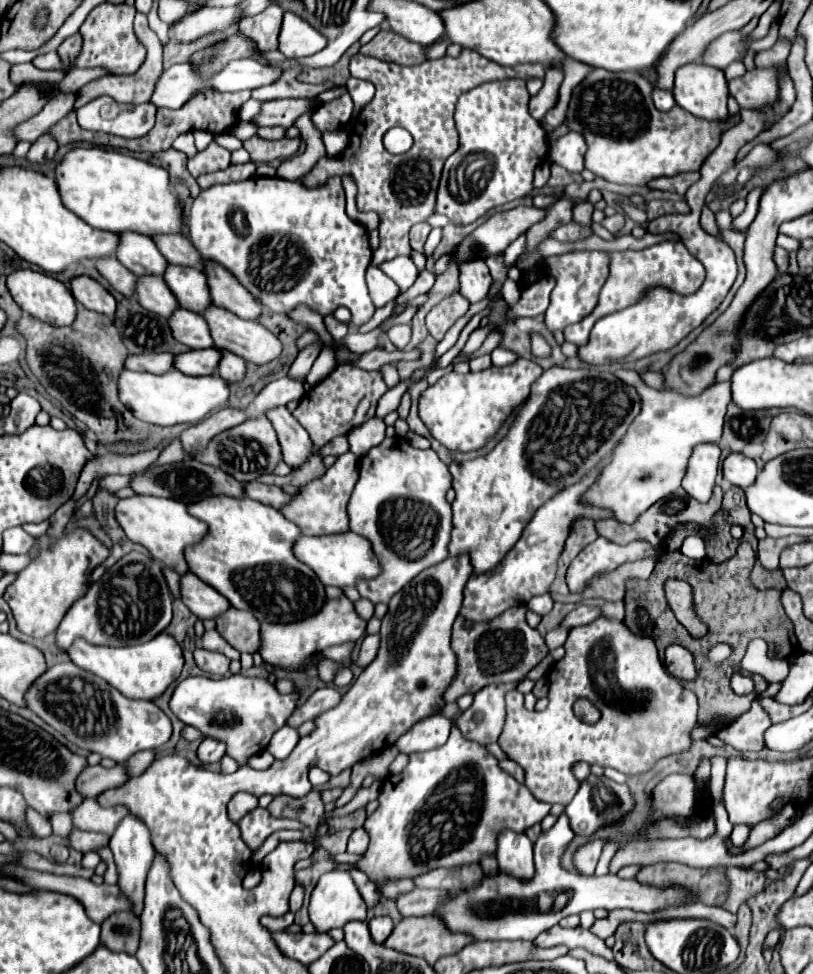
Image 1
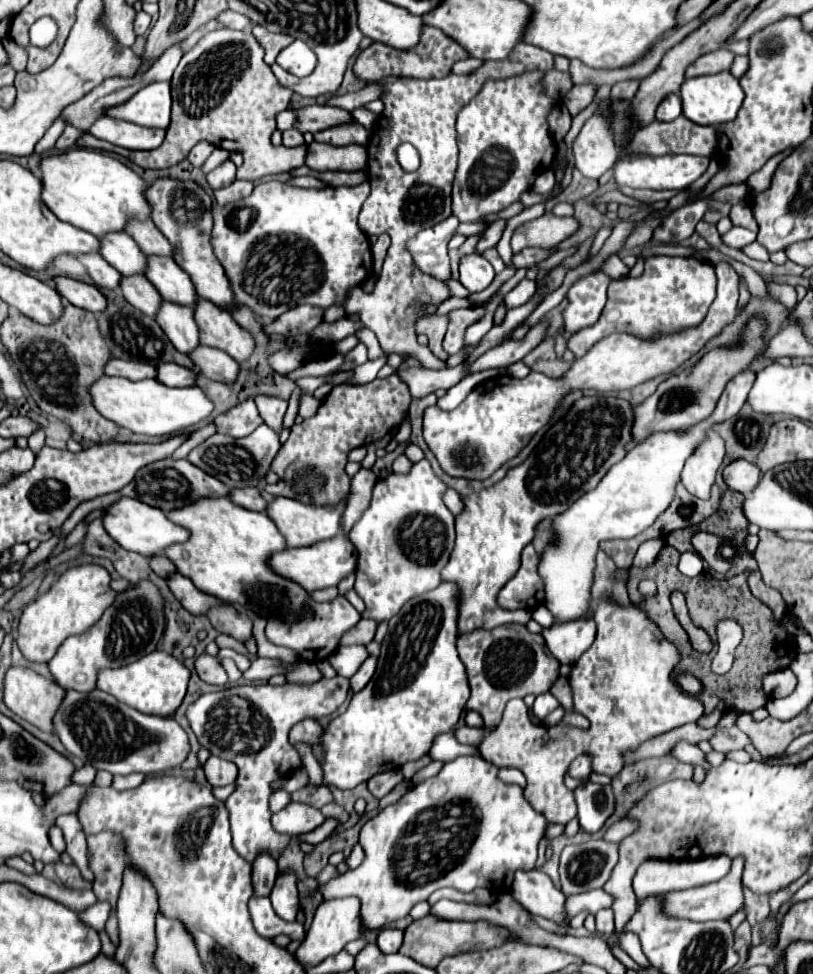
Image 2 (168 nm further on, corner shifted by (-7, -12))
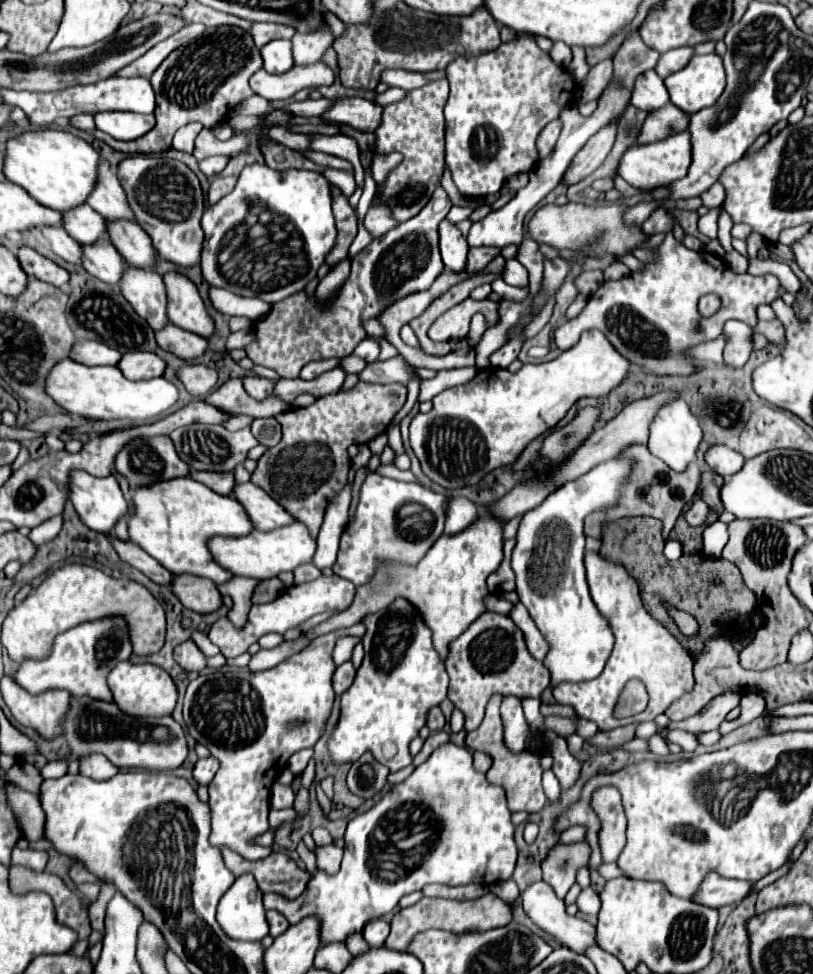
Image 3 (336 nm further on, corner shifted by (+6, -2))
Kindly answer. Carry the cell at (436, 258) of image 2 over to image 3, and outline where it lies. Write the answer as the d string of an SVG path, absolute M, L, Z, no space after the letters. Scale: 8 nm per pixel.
M438 187L434 191L432 199L428 201L428 205L416 217L396 225L386 235L374 239L364 251L360 251L352 259L352 273L350 273L348 281L338 291L336 299L332 299L324 307L316 301L316 297L308 297L304 291L300 291L296 295L290 295L288 299L284 299L280 303L274 303L272 311L262 321L256 323L256 339L246 347L248 357L256 365L264 365L264 367L274 369L280 377L292 379L292 377L298 377L300 369L308 361L350 355L354 351L354 347L366 337L364 329L360 327L360 319L364 321L364 319L370 319L370 317L378 317L390 303L394 303L402 295L428 289L430 283L434 283L434 279L444 271L442 257L438 255L438 223L448 215L450 207L452 207L452 203L450 203L446 191L442 187Z

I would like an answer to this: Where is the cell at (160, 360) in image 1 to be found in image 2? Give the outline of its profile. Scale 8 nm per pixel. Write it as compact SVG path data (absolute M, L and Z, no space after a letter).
M109 359L105 365L105 375L119 375L131 381L139 381L145 377L155 377L155 367L147 363L135 363L125 359Z

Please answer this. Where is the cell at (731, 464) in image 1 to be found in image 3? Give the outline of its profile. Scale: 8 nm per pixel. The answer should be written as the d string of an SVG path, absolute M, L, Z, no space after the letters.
M712 445L706 451L706 463L714 473L726 479L744 467L744 457L738 451L728 449L726 445Z

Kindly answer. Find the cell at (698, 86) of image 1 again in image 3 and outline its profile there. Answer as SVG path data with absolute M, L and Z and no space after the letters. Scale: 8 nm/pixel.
M716 53L694 55L694 59L674 75L664 79L670 93L670 101L692 115L704 107L718 101L726 87L726 75L722 67L722 57Z

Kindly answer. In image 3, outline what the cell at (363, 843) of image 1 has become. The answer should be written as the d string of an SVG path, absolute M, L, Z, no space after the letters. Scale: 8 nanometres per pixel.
M326 845L326 847L318 847L316 849L316 857L318 857L318 869L326 871L326 873L336 873L342 861L344 849L336 847L336 845Z

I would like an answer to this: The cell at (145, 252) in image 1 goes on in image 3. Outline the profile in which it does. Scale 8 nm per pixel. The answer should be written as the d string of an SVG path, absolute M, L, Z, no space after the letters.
M80 205L80 207L66 211L64 225L66 225L66 231L82 245L108 239L106 221L88 205Z

